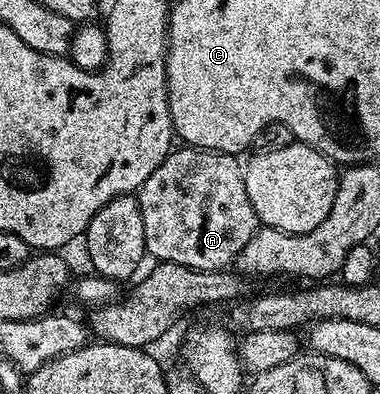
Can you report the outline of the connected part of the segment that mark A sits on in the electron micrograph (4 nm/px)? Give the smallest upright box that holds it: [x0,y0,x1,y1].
[136,145,259,271]

